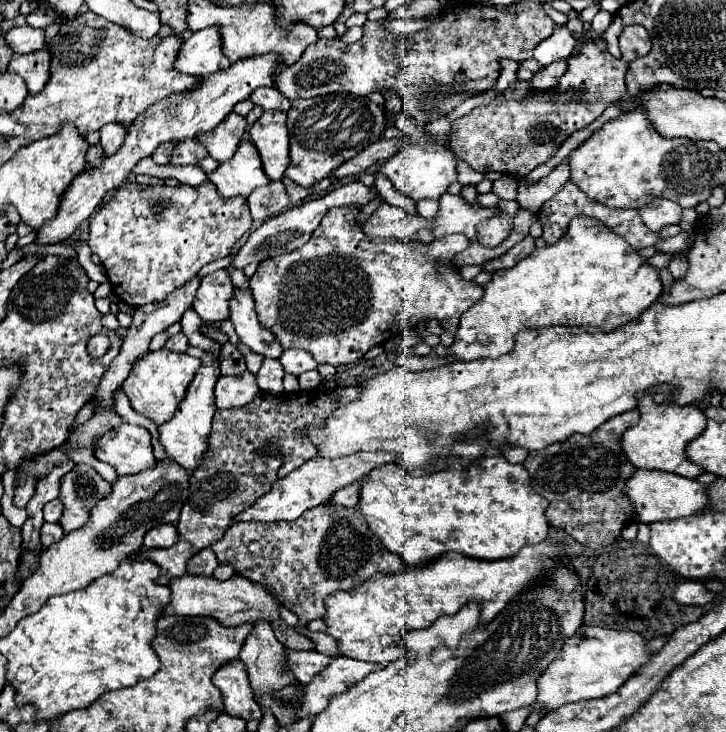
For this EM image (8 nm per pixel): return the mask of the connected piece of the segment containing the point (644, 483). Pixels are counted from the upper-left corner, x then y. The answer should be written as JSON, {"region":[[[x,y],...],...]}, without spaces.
{"region":[[[634,470],[632,476],[628,476],[626,480],[624,492],[636,510],[636,520],[642,524],[676,520],[676,518],[684,518],[690,514],[700,514],[708,506],[704,484],[690,480],[690,478],[676,476],[672,472],[664,472],[664,470]]]}

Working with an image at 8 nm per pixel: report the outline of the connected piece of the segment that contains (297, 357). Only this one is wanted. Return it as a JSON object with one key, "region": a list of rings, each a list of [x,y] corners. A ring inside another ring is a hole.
{"region":[[[284,350],[278,360],[280,360],[282,368],[288,374],[294,374],[294,376],[300,376],[302,372],[314,370],[318,366],[318,362],[310,354],[302,352],[302,350]]]}

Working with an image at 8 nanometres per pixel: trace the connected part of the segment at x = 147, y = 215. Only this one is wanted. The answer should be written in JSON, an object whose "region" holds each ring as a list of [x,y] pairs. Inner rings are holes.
{"region":[[[204,182],[200,186],[146,186],[138,188],[138,184],[122,184],[116,194],[100,206],[90,222],[88,246],[102,260],[108,282],[112,284],[112,292],[130,308],[138,308],[144,304],[160,302],[170,292],[186,284],[186,280],[194,278],[198,270],[218,258],[224,258],[232,252],[234,244],[250,230],[252,216],[248,212],[246,198],[222,198],[212,182]]]}

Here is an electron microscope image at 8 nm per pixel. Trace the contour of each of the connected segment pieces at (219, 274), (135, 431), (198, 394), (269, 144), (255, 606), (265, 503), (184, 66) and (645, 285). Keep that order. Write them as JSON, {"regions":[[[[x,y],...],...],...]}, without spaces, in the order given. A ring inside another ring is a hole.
{"regions":[[[[216,270],[202,278],[192,308],[204,322],[224,322],[228,320],[228,304],[232,288],[234,286],[226,270]]],[[[126,422],[112,428],[98,440],[94,456],[100,462],[110,464],[118,476],[136,474],[156,464],[148,430]]],[[[190,346],[188,354],[200,358],[200,370],[196,372],[194,380],[190,382],[184,400],[178,404],[176,416],[172,416],[168,422],[158,426],[158,434],[160,434],[160,444],[164,446],[168,458],[176,460],[180,466],[184,466],[188,472],[192,472],[198,464],[202,464],[202,452],[206,450],[206,440],[210,434],[210,424],[212,424],[212,416],[216,412],[216,404],[214,404],[214,384],[220,376],[220,364],[218,364],[218,356],[210,356],[210,352],[204,352],[200,348]]],[[[266,110],[252,124],[250,138],[260,152],[266,176],[270,180],[282,180],[282,176],[290,164],[286,114],[280,110]]],[[[184,574],[170,580],[170,602],[162,608],[162,616],[210,616],[224,626],[240,626],[254,620],[278,620],[280,604],[266,592],[266,588],[252,584],[244,576],[232,576],[230,580],[216,580],[212,576]]],[[[358,452],[358,454],[350,454],[350,456],[342,456],[342,458],[312,458],[308,462],[304,462],[300,468],[296,468],[294,472],[290,472],[288,476],[276,480],[276,484],[272,484],[270,492],[260,496],[258,502],[254,502],[250,508],[242,510],[238,516],[234,516],[234,524],[236,522],[250,522],[250,520],[260,520],[260,522],[278,522],[278,520],[294,520],[300,518],[306,510],[320,506],[324,502],[328,502],[340,488],[360,480],[362,476],[366,476],[370,470],[384,466],[388,462],[396,462],[398,454],[392,452]]],[[[204,28],[194,32],[188,40],[182,42],[180,52],[174,60],[174,70],[190,76],[208,76],[220,70],[226,70],[230,62],[222,56],[218,28]]],[[[574,218],[566,236],[554,246],[534,248],[532,254],[520,260],[514,268],[496,270],[492,280],[484,286],[480,302],[470,306],[462,316],[456,330],[454,344],[448,348],[448,356],[470,362],[482,356],[498,358],[514,346],[514,334],[526,328],[548,326],[596,326],[602,332],[612,332],[618,326],[640,316],[642,310],[652,306],[662,292],[658,270],[652,268],[634,248],[630,248],[618,234],[610,232],[596,220]]]]}

